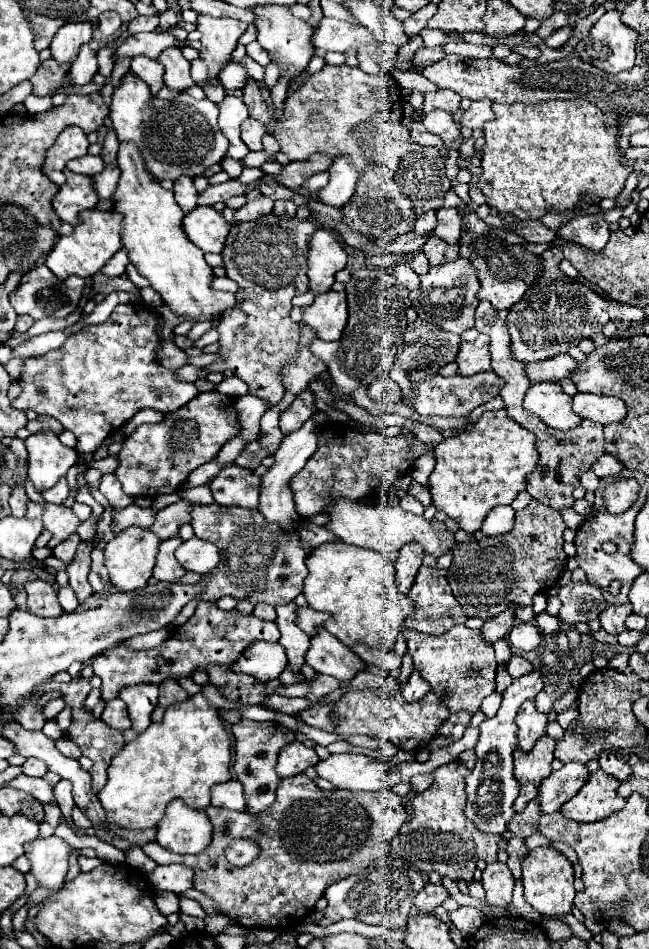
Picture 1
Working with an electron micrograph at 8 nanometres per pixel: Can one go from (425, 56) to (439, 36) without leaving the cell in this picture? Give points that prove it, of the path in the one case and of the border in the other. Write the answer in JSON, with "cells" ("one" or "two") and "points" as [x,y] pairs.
{"cells":"two","points":[[423,47],[443,47]]}

